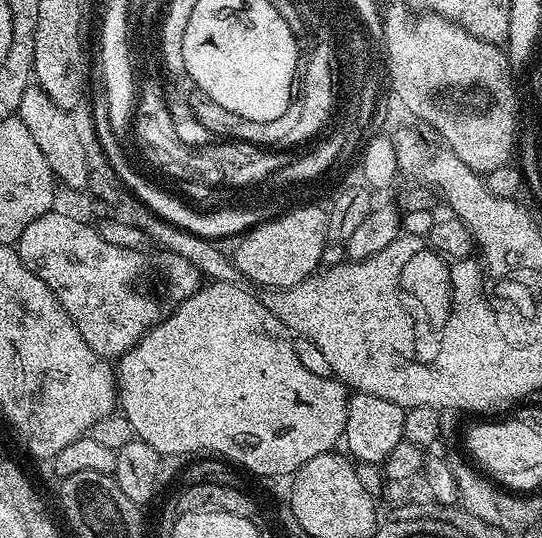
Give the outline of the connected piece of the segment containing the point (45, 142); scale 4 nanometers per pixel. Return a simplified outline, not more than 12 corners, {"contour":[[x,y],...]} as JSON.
{"contour":[[33,84],[17,117],[55,179],[87,189],[86,142],[71,111]]}

